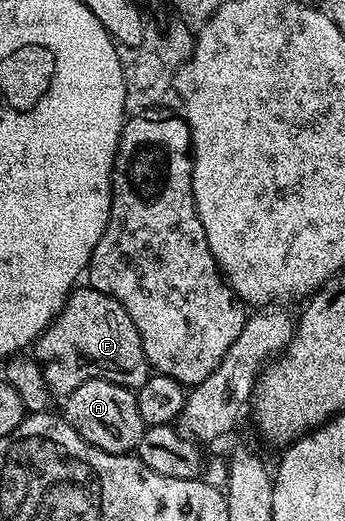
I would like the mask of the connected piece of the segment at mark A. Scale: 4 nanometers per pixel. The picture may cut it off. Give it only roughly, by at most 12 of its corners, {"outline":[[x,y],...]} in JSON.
{"outline":[[104,379],[65,397],[67,422],[90,447],[138,448],[145,425],[132,388]]}

